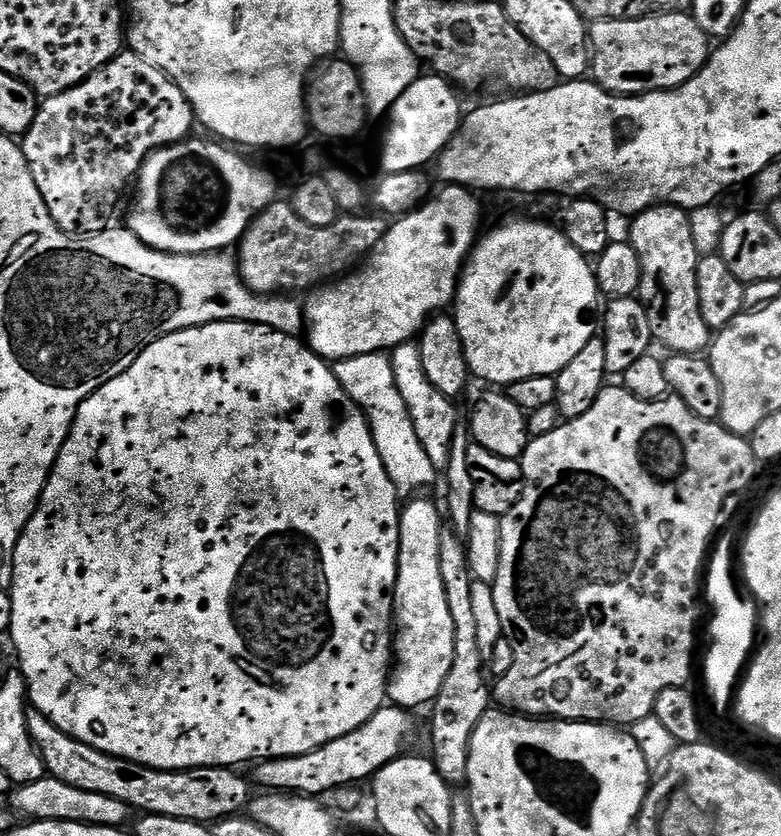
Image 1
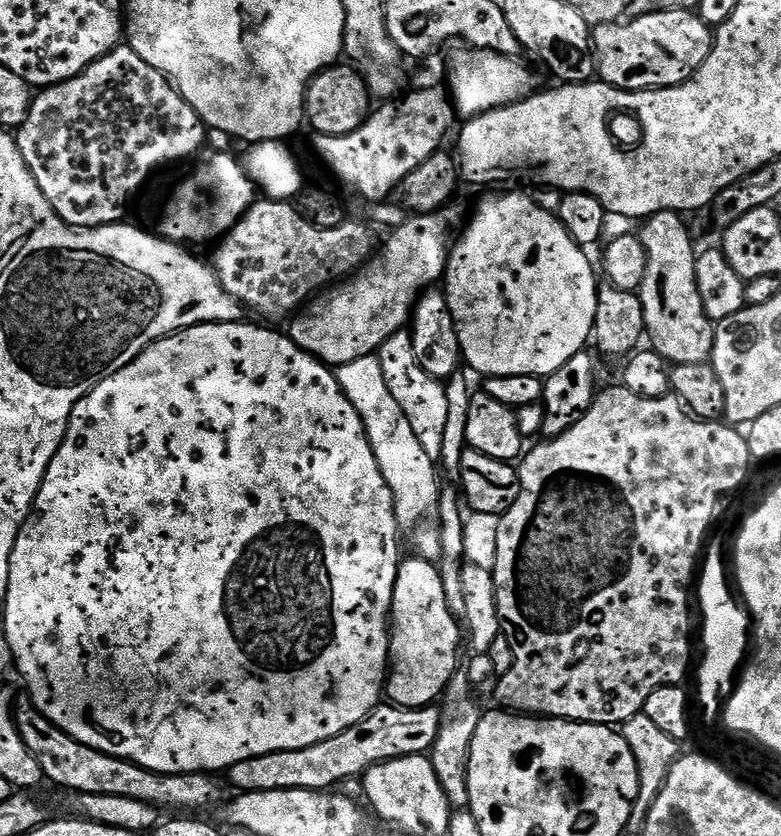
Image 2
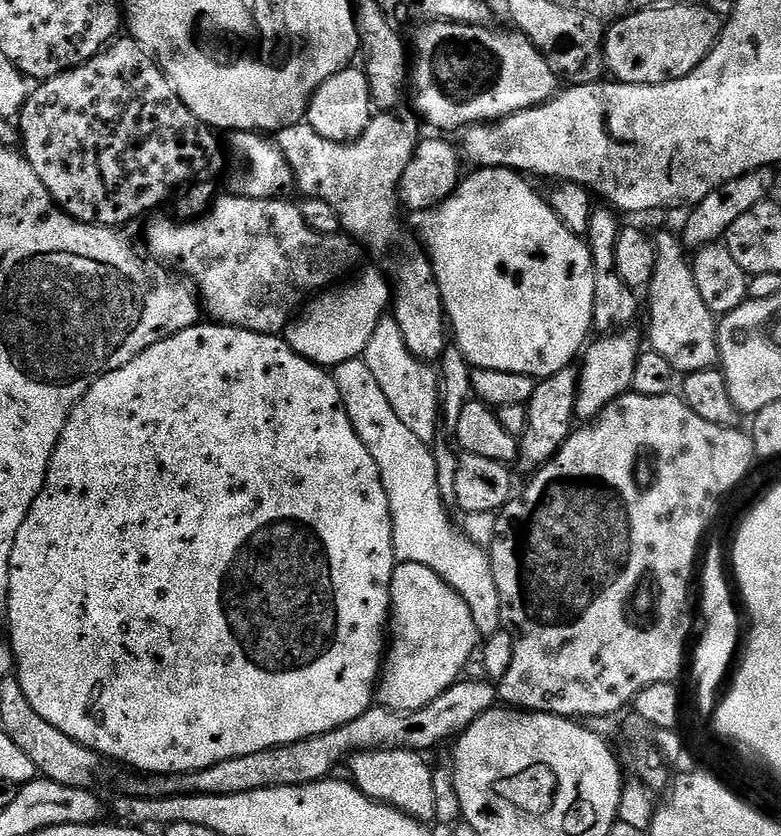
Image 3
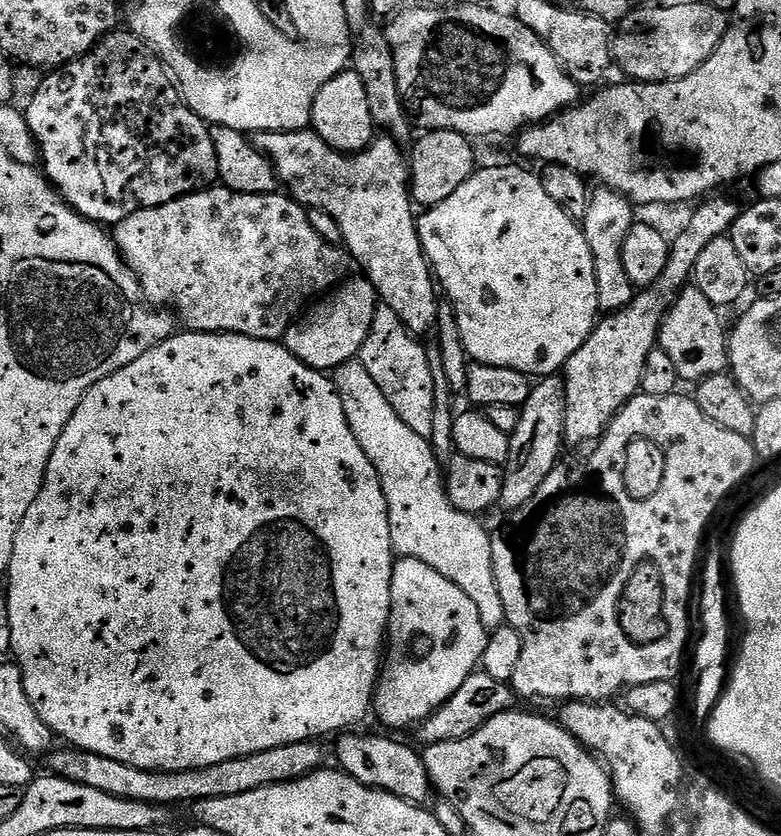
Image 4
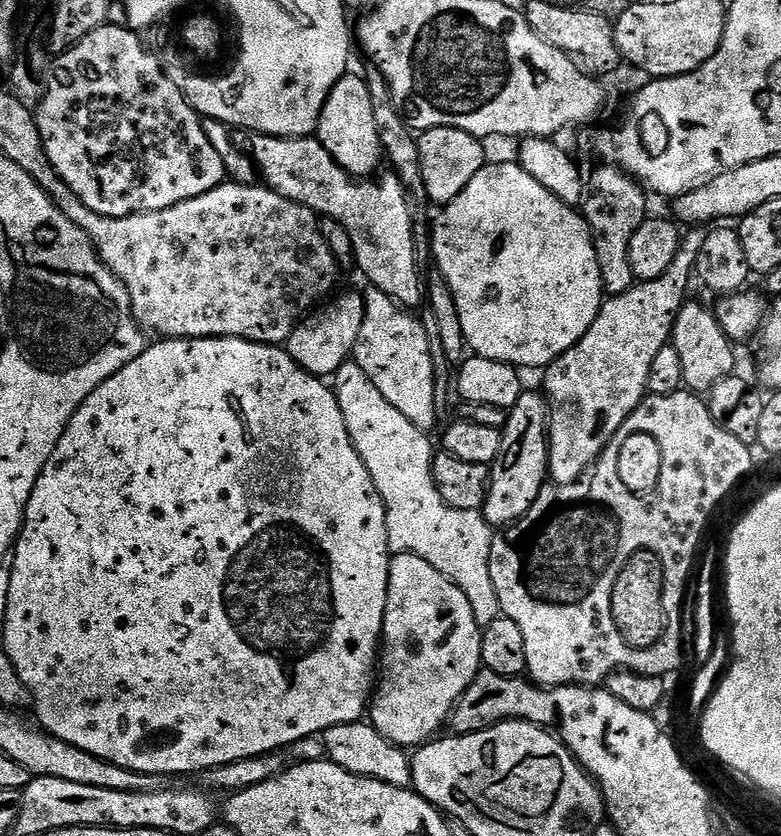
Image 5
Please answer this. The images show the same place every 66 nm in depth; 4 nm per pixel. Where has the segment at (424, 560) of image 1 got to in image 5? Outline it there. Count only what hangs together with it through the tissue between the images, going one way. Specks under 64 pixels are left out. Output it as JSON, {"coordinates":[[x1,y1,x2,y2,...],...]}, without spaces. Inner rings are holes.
{"coordinates":[[414,554,393,555,388,565,388,597,386,598,386,614,384,615,382,655,378,660,378,679,375,681,374,691,370,697,370,723,372,727,376,728,378,734,385,736,392,744,397,744,397,746,405,750,415,750,421,744,427,744,429,740,439,733,436,731,443,724,445,727,449,723,452,712,456,709,456,704,462,698,462,694,482,670,481,658,482,625,474,618,474,610,470,606,466,594,462,594,462,590,458,586,454,586,454,582,450,582,450,578,438,574,438,570,434,570,434,566,430,566,430,562,422,562,422,558,418,558]]}

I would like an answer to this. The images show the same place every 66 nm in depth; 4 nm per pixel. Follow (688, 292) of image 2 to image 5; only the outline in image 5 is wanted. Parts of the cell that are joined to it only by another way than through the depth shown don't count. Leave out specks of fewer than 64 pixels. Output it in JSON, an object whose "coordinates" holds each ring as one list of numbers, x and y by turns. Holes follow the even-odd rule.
{"coordinates":[[685,302,680,308,678,318,674,322,674,330,670,343,678,350,678,358,682,361,682,378,684,388,697,394,706,394,722,378,733,375,736,368,736,352,733,341,722,330,716,320,715,311,704,304]]}

